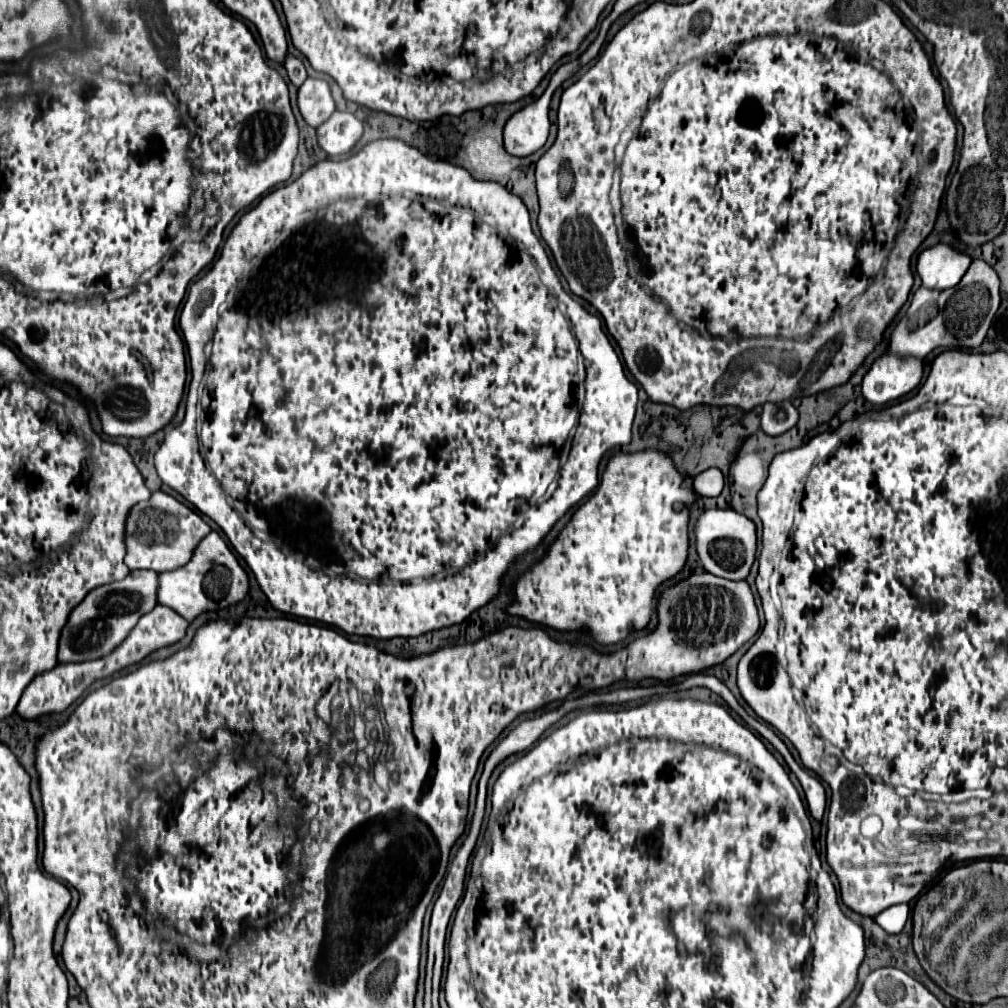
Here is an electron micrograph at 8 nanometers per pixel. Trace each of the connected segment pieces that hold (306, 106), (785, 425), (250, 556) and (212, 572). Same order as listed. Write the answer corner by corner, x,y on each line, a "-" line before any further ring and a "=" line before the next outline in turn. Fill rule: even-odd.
307,78
305,84
299,88
297,106
303,120
313,128
321,126
335,112
335,102
331,98
327,82
313,78
=
791,402
783,404
765,404
761,414
761,428
769,436
779,436
791,430
799,420
799,412
=
373,140
345,160
317,162
293,184
267,194
253,210
241,216
224,243
219,259
208,273
191,284
179,318
189,350
192,379
185,420
171,428
157,450
155,468
167,486
179,492
225,532
235,552
253,570
271,606
279,612
319,620
347,634
383,640
419,636
461,624
497,594
499,580
507,568
529,548
535,548
551,526
599,484
597,466
603,454
631,442
631,424
637,406
635,384
627,380
623,364
603,332
601,320
589,314
570,292
563,290
545,248
533,234
523,200
497,182
481,182
461,166
429,160
417,148
401,140
-
559,302
567,306
571,322
561,314
-
203,344
206,344
207,358
203,352
195,352
195,348
203,348
-
581,354
587,368
584,379
587,396
579,408
575,387
581,382
577,362
577,355
579,359
-
196,412
203,412
199,439
-
569,438
573,446
571,452
565,454
562,448
-
559,456
567,456
563,468
-
553,478
559,480
557,490
544,501
545,490
-
253,532
257,532
263,542
-
319,570
331,570
331,574
327,576
=
211,532
207,538
201,540
189,564
181,566
179,570
159,574
159,604
173,608
189,622
193,622
203,612
215,612
233,606
241,602
247,594
249,594
247,572
239,566
237,558
217,532

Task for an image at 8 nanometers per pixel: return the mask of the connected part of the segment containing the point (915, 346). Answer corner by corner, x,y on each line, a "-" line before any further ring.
973,260
967,274
957,286
939,292
921,286
913,294
909,310
895,326
887,350
901,356
925,358
935,348
957,348
957,350
977,348
983,342
991,326
991,320
999,308
1001,302
999,284
1001,282
997,272
985,260

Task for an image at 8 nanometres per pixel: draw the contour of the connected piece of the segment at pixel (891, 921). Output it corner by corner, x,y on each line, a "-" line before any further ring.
908,904
895,905
887,910
883,910
875,922
889,934
899,934
902,932
909,914

